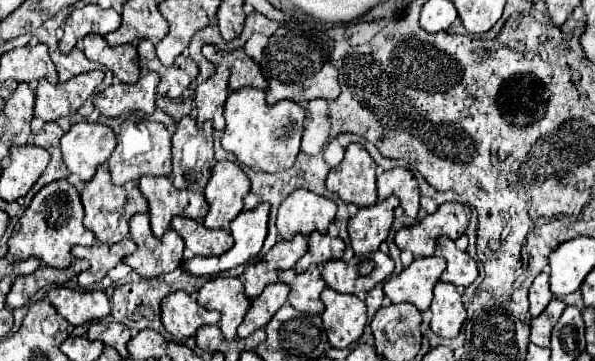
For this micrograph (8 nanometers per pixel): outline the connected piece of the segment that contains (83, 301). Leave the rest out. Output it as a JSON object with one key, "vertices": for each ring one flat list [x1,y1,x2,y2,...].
{"vertices":[[53,288,49,290,49,300,55,310,73,326,81,326,91,320,105,318,109,314,109,298,103,290,69,290]]}

